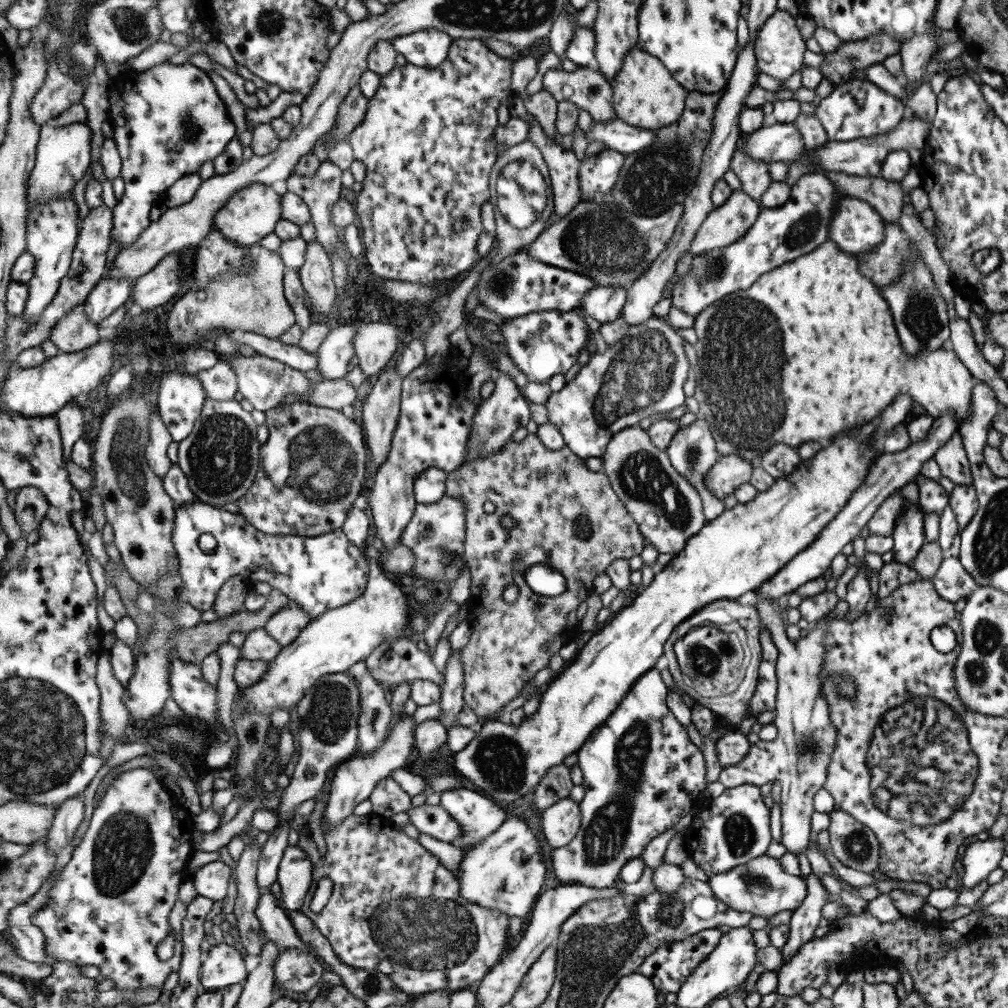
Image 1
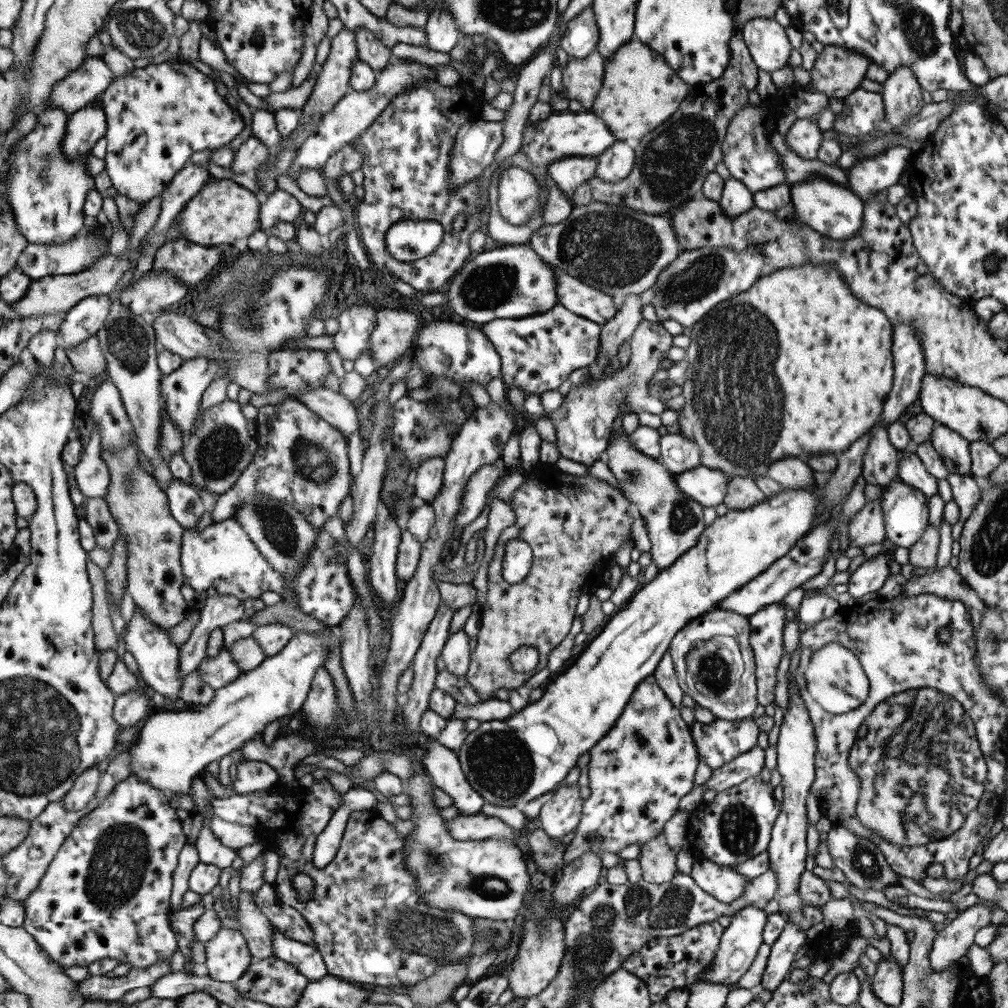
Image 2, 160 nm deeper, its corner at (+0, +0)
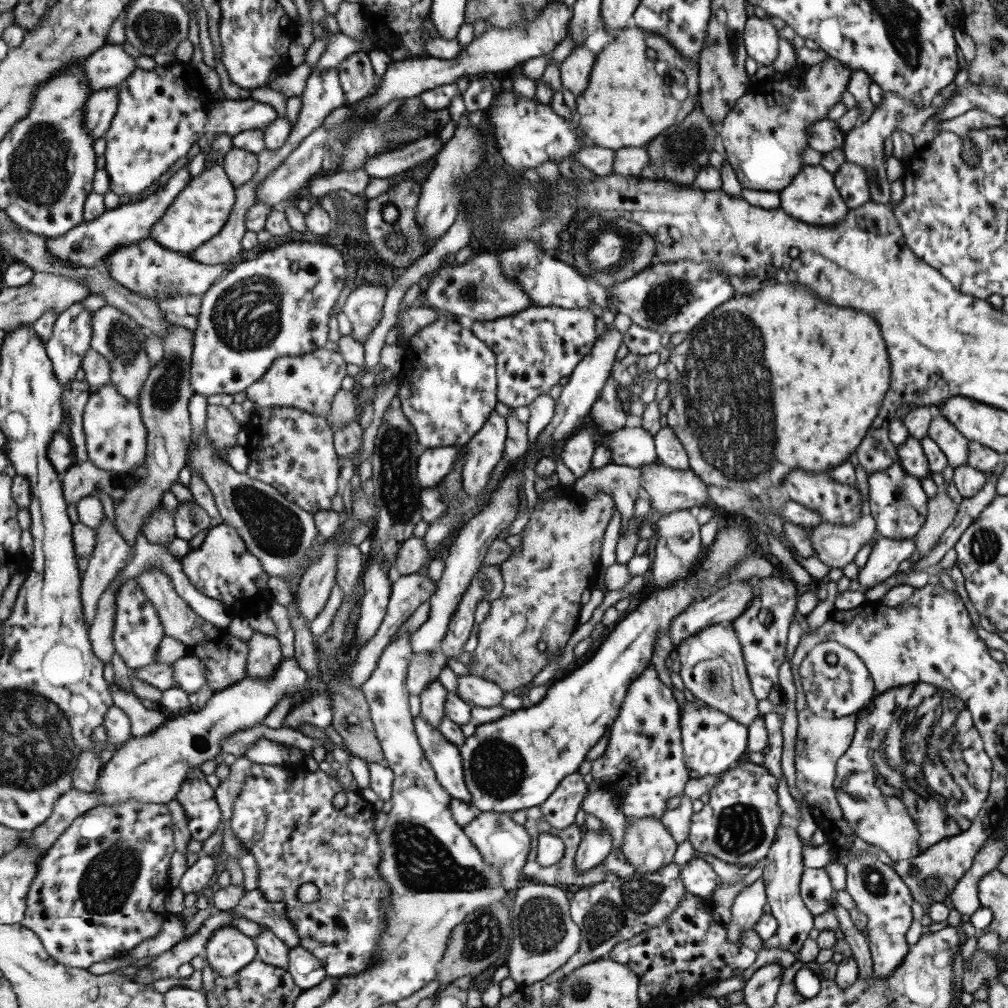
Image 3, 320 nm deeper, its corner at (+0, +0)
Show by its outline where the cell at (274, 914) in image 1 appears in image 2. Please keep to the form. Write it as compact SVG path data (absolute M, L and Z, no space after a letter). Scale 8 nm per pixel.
M274 926L274 947L276 957L292 964L304 974L310 982L315 982L328 975L328 968L323 955L315 945L287 938Z

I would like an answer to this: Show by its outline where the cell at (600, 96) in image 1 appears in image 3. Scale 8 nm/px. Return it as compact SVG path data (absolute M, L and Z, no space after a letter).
M576 45L560 63L563 88L576 97L581 96L589 86L595 62L597 54L593 50L589 50L585 45Z

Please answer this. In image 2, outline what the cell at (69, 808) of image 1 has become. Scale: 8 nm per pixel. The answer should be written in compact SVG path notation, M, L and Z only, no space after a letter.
M91 767L76 780L74 787L64 798L68 811L83 810L98 793L107 767Z

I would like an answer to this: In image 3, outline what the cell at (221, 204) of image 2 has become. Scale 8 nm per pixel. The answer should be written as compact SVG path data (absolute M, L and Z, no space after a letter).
M214 157L210 165L187 185L181 195L169 206L168 212L155 223L152 238L161 246L179 253L191 254L202 244L220 234L237 204L237 189L229 178L221 160Z

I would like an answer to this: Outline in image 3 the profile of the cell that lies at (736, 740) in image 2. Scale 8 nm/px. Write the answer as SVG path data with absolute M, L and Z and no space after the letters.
M685 701L680 709L679 730L684 767L689 779L720 774L745 754L747 729L717 709L701 706L701 702Z

